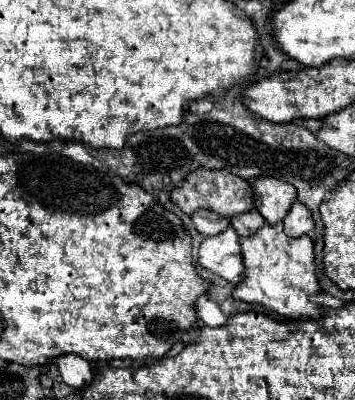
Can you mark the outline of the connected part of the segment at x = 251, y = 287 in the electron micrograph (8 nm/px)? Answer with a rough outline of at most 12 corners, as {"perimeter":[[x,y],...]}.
{"perimeter":[[283,223],[241,237],[233,297],[321,317],[313,241]]}

